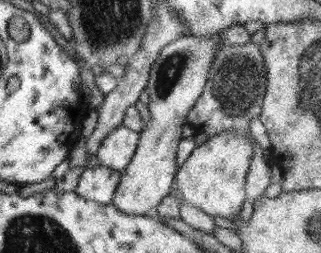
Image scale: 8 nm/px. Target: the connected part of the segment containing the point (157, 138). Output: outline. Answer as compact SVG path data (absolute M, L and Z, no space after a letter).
M220 35L208 40L193 36L182 36L164 47L158 54L155 63L150 66L149 80L145 89L149 94L148 109L151 113L151 119L147 125L144 125L144 129L140 133L140 139L132 161L128 163L128 167L120 174L120 180L111 203L122 213L144 216L152 214L162 199L174 189L174 181L179 168L175 159L178 144L182 139L182 127L187 122L188 112L200 97L208 81L208 71L210 71L216 51L218 51Z

